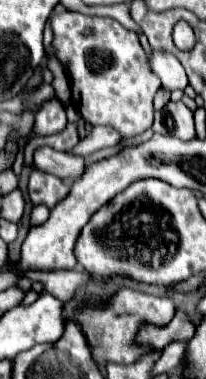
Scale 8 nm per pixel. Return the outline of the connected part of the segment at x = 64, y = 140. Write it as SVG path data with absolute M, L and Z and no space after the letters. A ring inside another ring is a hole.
M69 122L63 132L30 140L24 149L24 165L33 164L31 156L39 147L49 146L57 151L69 152L78 142L77 123Z

